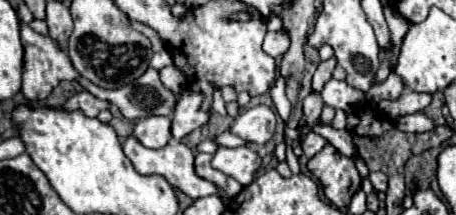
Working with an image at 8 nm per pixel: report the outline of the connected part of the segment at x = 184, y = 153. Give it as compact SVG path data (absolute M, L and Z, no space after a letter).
M127 137L127 141L123 143L123 151L125 151L125 155L131 159L133 167L135 167L141 175L157 173L157 175L165 177L175 189L181 189L181 191L183 191L187 197L191 197L191 199L217 195L217 185L213 185L213 183L207 181L207 179L201 179L201 177L195 173L195 167L193 167L195 155L193 155L193 151L191 151L187 145L183 145L183 143L175 141L175 139L171 139L171 141L169 141L165 147L161 147L161 149L147 149L147 147L143 147L135 137Z

